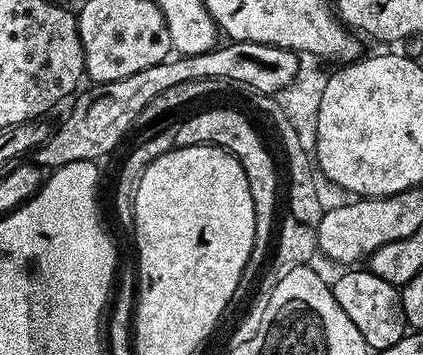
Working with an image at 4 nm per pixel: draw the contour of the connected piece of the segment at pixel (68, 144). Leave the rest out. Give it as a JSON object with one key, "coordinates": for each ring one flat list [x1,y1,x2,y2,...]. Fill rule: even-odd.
{"coordinates":[[249,41,224,42,215,46,209,53,178,56,158,63,150,69,143,69,139,73,130,74,129,77,119,78,117,81,96,84,89,87,89,91,82,91,74,98,74,105,65,121,48,136,47,142,32,152,32,162,42,169,49,171,64,167,77,161,98,162,109,154,135,127,135,121,145,105,153,101,157,94,163,93,175,85,184,84,185,81,199,79,214,79,222,81,228,79,231,83,240,83,243,87,252,87,252,92,260,95,275,97,279,90,285,89,297,77,299,56,288,47,274,47,268,43,250,43]]}

